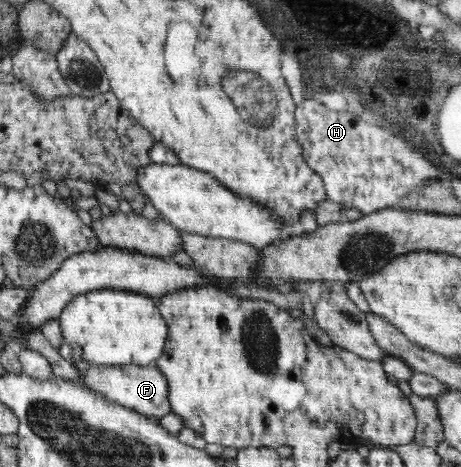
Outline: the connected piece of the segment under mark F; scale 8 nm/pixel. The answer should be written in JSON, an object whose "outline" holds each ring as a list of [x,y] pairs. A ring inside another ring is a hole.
{"outline":[[[76,358],[73,362],[81,376],[81,382],[78,383],[96,394],[101,394],[106,400],[135,410],[153,420],[161,419],[171,412],[168,402],[168,383],[166,377],[157,369],[156,364],[144,367],[136,365],[108,367],[92,364],[82,358]]]}

